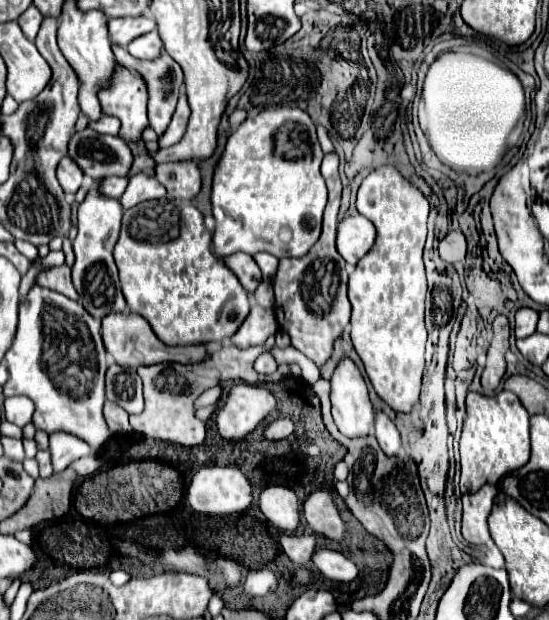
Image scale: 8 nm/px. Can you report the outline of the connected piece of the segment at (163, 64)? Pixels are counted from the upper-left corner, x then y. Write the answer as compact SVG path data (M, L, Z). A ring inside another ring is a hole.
M112 46L112 50L114 50L116 60L118 60L120 66L124 66L128 70L134 70L146 82L146 88L148 88L148 120L150 120L150 126L156 130L156 134L164 134L164 126L168 126L168 122L170 122L170 118L174 114L176 102L178 102L178 86L182 86L182 80L184 80L182 78L182 68L164 50L154 60L130 58L130 54L126 52L126 48L122 48L122 46Z

